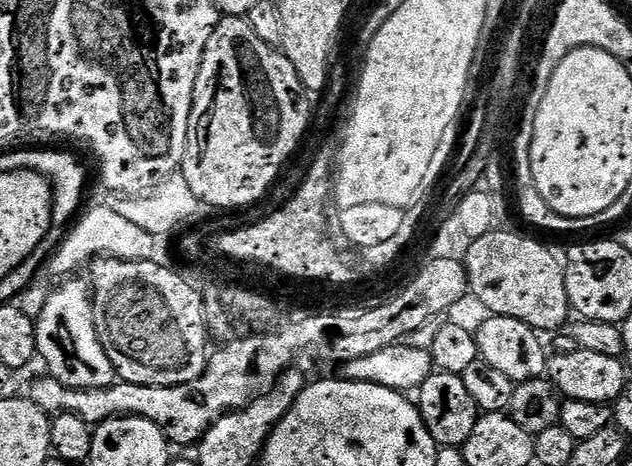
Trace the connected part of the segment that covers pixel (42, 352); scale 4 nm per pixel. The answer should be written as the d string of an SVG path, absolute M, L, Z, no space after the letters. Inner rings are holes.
M77 279L60 281L48 293L43 310L35 319L38 355L46 360L48 375L65 384L68 389L100 390L111 386L117 380L117 375L97 336L90 283L86 279Z

